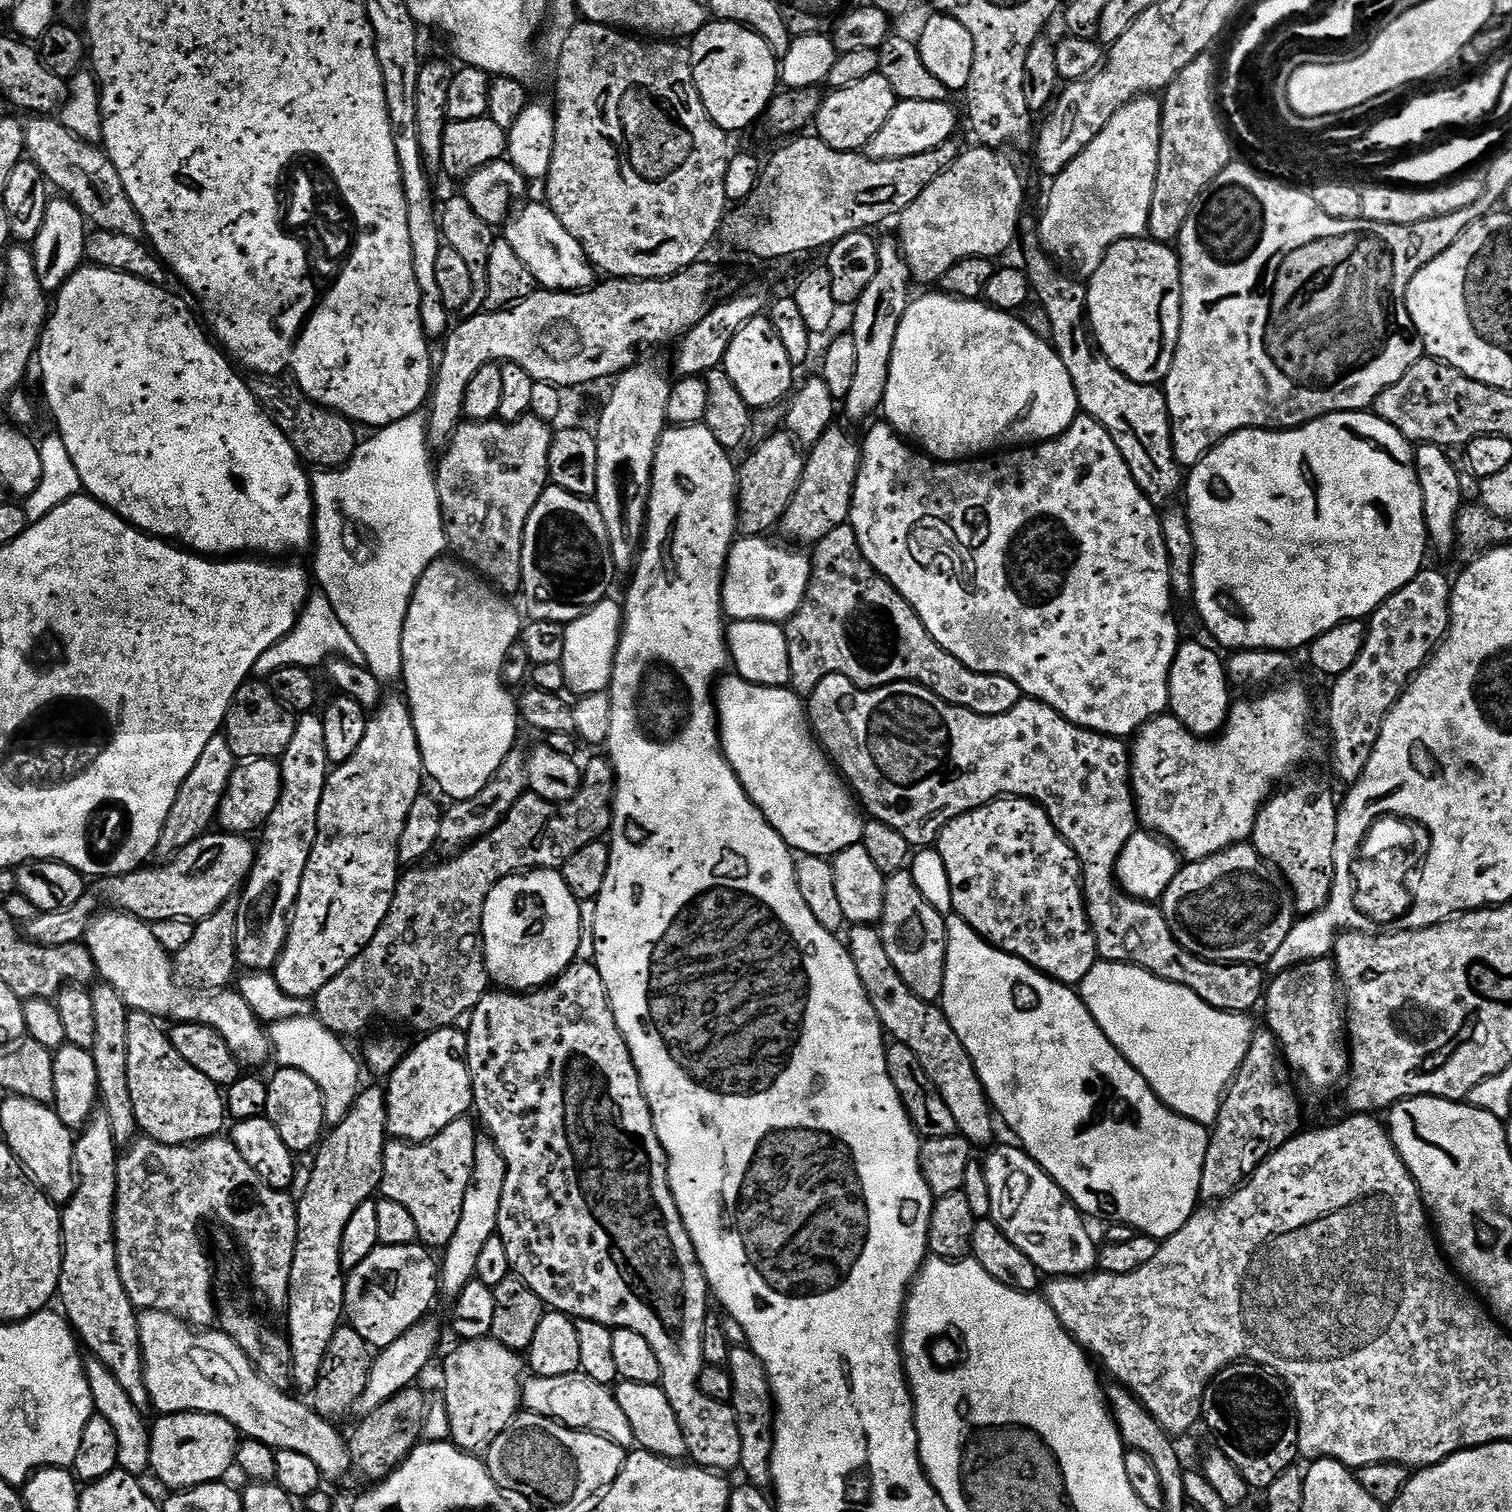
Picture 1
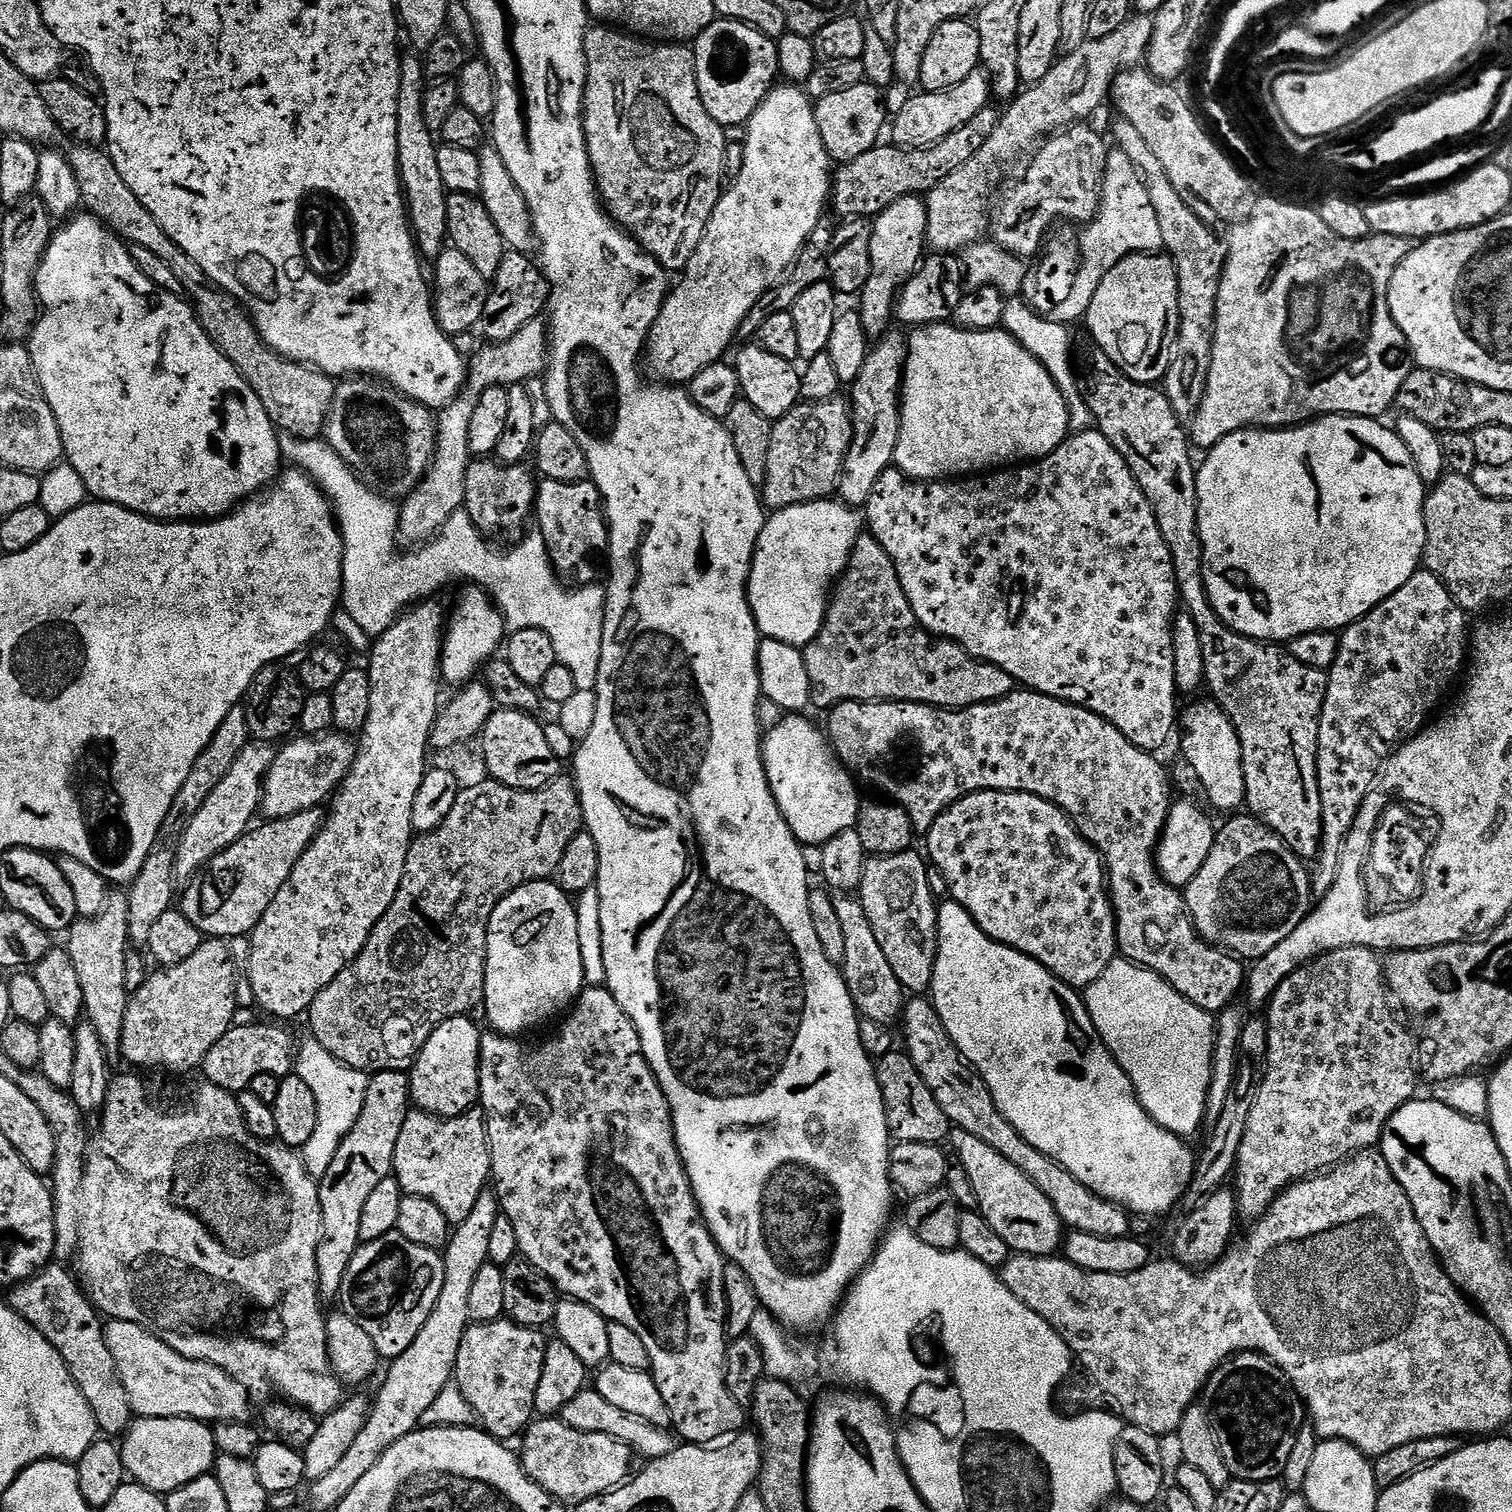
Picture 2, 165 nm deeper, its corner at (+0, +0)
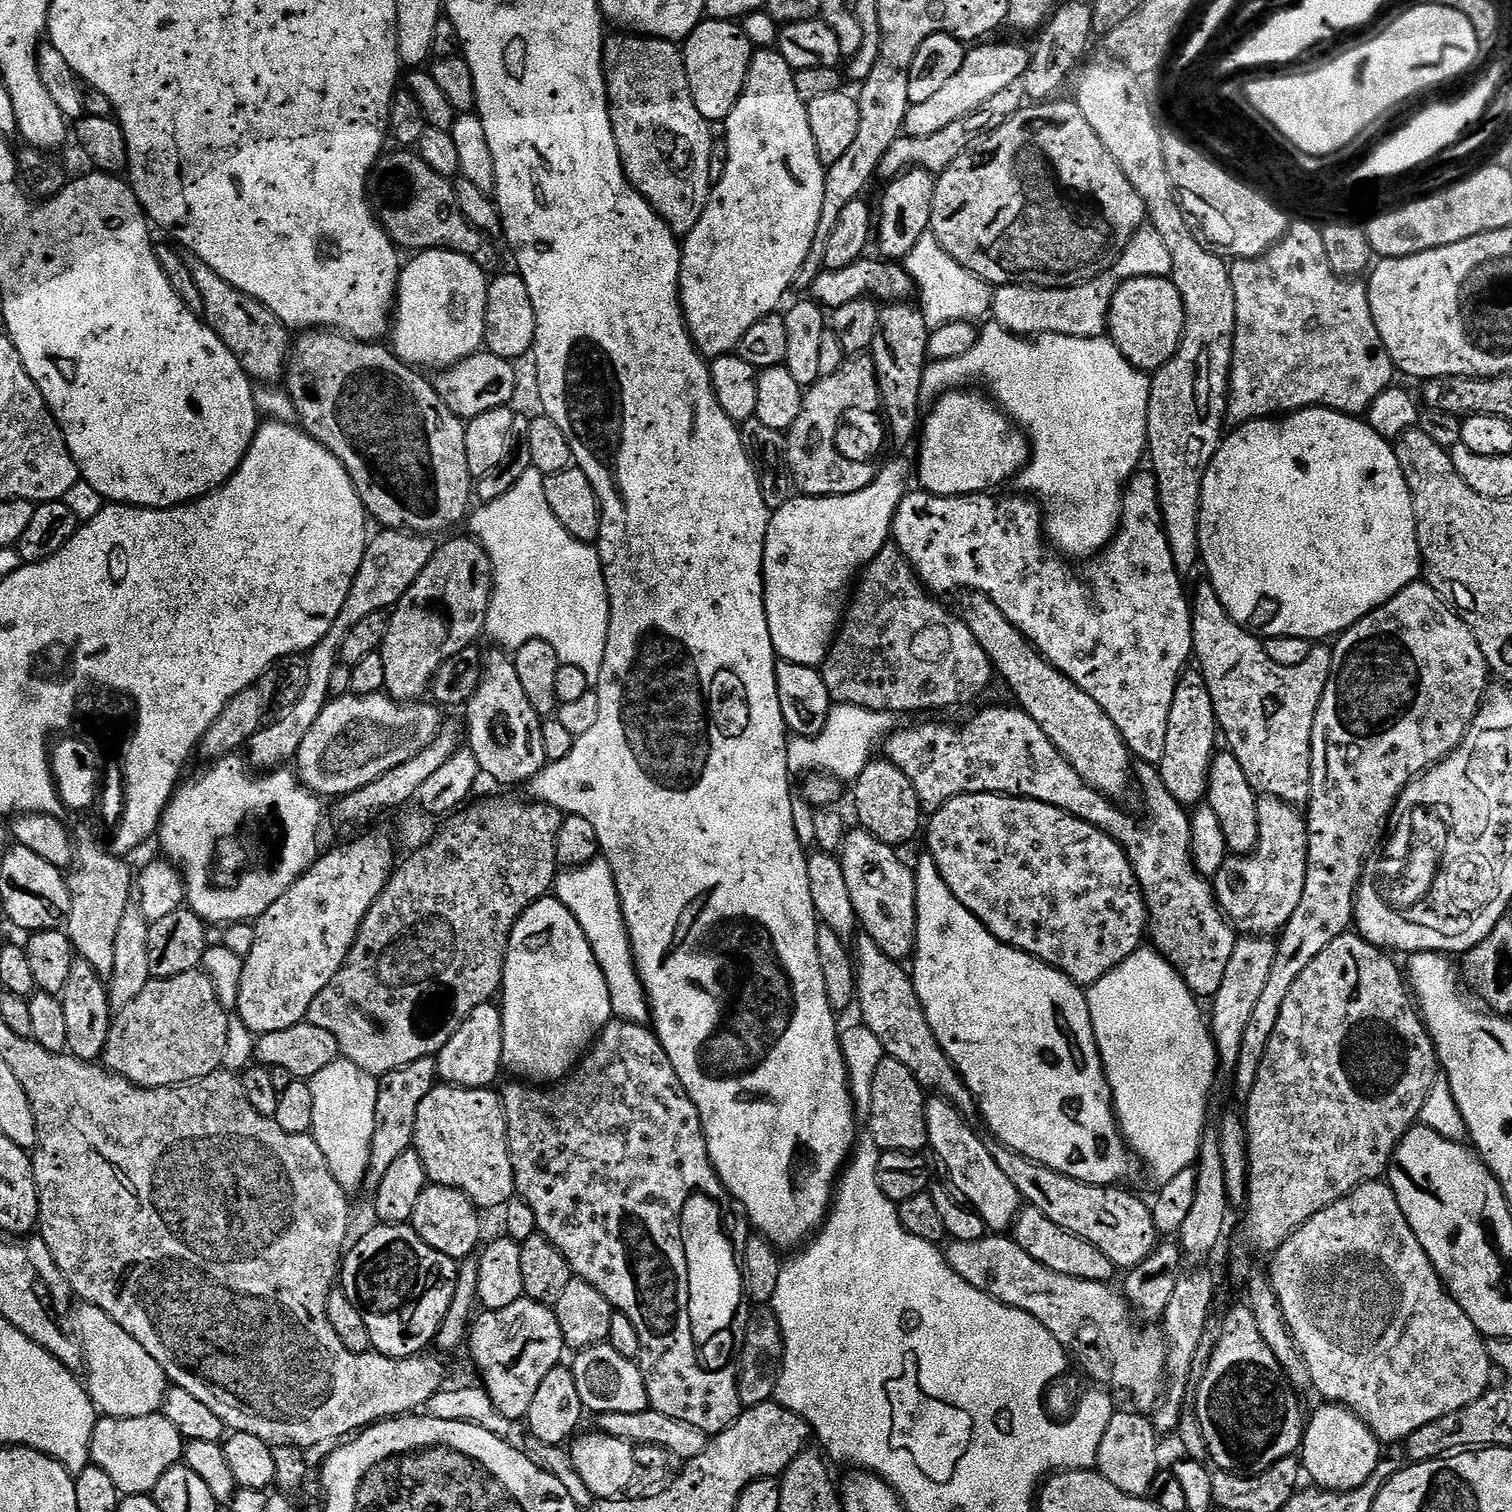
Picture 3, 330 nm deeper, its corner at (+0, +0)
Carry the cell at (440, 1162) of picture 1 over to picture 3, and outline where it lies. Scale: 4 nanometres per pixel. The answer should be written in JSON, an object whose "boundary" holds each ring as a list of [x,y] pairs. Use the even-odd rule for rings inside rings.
{"boundary":[[[437,1083],[436,1087],[430,1090],[430,1094],[426,1094],[426,1098],[422,1098],[422,1106],[418,1106],[418,1118],[414,1118],[412,1148],[418,1154],[418,1158],[422,1158],[422,1166],[426,1170],[426,1174],[431,1183],[453,1188],[462,1194],[466,1194],[472,1199],[472,1203],[476,1205],[477,1209],[485,1210],[484,1208],[496,1208],[496,1210],[500,1210],[503,1209],[509,1200],[516,1196],[514,1166],[512,1165],[510,1150],[508,1149],[506,1114],[504,1113],[504,1102],[499,1091],[493,1090],[492,1088],[456,1088],[453,1084]]]}

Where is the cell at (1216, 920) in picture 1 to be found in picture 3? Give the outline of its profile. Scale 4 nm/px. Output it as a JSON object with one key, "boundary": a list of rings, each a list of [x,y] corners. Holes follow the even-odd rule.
{"boundary":[[[1260,796],[1256,801],[1256,809],[1258,810],[1256,851],[1249,852],[1247,856],[1229,855],[1214,877],[1214,887],[1216,902],[1237,933],[1271,937],[1290,922],[1290,914],[1294,914],[1294,909],[1302,898],[1302,886],[1306,886],[1308,821],[1305,813],[1297,805],[1287,804],[1273,796]]]}

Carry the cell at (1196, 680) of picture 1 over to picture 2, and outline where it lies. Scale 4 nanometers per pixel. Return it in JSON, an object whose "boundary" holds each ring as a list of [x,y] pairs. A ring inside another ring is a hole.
{"boundary":[[[1211,698],[1196,700],[1188,709],[1183,709],[1178,720],[1180,748],[1184,751],[1184,760],[1192,767],[1194,775],[1200,779],[1208,800],[1224,814],[1236,814],[1246,804],[1246,778],[1242,766],[1242,742],[1219,704]]]}

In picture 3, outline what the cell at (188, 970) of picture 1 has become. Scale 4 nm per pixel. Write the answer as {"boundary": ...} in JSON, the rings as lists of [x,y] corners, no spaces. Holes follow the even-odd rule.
{"boundary":[[[203,970],[178,974],[174,978],[162,978],[161,980],[149,980],[148,984],[142,989],[142,994],[130,1002],[130,1006],[119,1009],[112,1017],[112,1029],[106,1038],[106,1050],[102,1057],[103,1067],[110,1072],[115,1072],[117,1076],[126,1078],[139,1088],[174,1088],[181,1084],[191,1084],[194,1080],[201,1080],[210,1075],[211,1072],[221,1071],[226,1054],[226,1030],[228,1029],[228,1018],[230,1012],[223,1008],[219,1001],[218,994],[215,993],[214,982]]]}

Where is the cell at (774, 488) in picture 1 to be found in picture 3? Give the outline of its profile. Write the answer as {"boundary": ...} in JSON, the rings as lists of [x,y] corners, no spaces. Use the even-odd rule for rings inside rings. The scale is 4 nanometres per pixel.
{"boundary":[[[856,354],[845,359],[838,371],[829,376],[821,376],[805,391],[802,410],[786,433],[786,468],[791,473],[790,480],[797,493],[806,496],[845,496],[862,490],[876,477],[878,468],[845,464],[831,448],[836,420],[839,419],[840,412],[849,407],[882,408],[876,367],[871,355]]]}

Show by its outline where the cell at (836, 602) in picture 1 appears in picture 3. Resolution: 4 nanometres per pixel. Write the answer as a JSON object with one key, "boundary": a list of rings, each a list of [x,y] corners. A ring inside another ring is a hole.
{"boundary":[[[889,542],[884,545],[882,550],[878,550],[878,554],[862,569],[858,577],[858,583],[851,593],[850,603],[844,613],[844,619],[822,665],[826,690],[830,694],[833,704],[862,706],[866,710],[895,714],[895,712],[936,712],[939,708],[956,708],[959,704],[974,703],[992,684],[992,676],[994,678],[992,663],[986,650],[982,650],[982,646],[978,646],[978,638],[974,638],[974,634],[970,634],[970,626],[966,626],[955,611],[947,612],[939,603],[943,604],[939,599],[929,595],[924,585],[920,583],[920,577],[916,575],[910,562],[900,553],[900,549],[896,547],[895,543]]]}

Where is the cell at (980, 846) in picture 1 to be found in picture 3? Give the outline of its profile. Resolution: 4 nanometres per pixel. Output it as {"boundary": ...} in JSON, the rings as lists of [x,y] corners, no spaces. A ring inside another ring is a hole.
{"boundary":[[[979,792],[969,796],[956,796],[950,802],[946,802],[934,813],[931,813],[929,822],[926,824],[926,836],[928,832],[927,855],[938,866],[938,874],[950,886],[954,898],[970,910],[986,926],[994,938],[998,938],[1003,944],[1008,944],[1012,948],[1022,950],[1026,954],[1036,956],[1044,964],[1058,969],[1062,974],[1066,974],[1074,983],[1081,986],[1091,986],[1099,982],[1103,976],[1110,974],[1130,954],[1134,954],[1142,946],[1140,939],[1145,939],[1148,926],[1148,908],[1144,904],[1144,895],[1140,889],[1140,884],[1136,880],[1134,870],[1118,842],[1110,838],[1102,830],[1098,830],[1090,822],[1082,818],[1072,816],[1069,812],[1064,812],[1061,808],[1050,806],[1046,802],[1037,800],[1027,800],[1024,796],[1002,796],[999,792]]]}

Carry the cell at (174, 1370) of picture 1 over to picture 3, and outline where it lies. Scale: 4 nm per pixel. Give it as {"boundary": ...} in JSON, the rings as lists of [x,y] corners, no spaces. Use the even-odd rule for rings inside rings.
{"boundary":[[[81,1303],[74,1312],[76,1332],[80,1336],[80,1345],[84,1347],[84,1368],[88,1372],[86,1387],[88,1397],[96,1405],[97,1413],[114,1418],[142,1418],[155,1416],[163,1409],[164,1395],[168,1393],[170,1381],[168,1375],[98,1306]]]}

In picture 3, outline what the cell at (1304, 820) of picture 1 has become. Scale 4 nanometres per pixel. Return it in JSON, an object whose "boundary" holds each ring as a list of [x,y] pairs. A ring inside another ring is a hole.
{"boundary":[[[1204,578],[1196,589],[1190,592],[1192,610],[1192,654],[1195,663],[1210,690],[1214,702],[1214,714],[1219,731],[1228,739],[1227,747],[1232,756],[1238,758],[1238,766],[1246,773],[1246,782],[1260,796],[1273,796],[1287,804],[1307,805],[1314,795],[1314,777],[1312,775],[1312,731],[1326,682],[1330,678],[1332,665],[1332,648],[1313,646],[1306,662],[1298,666],[1278,666],[1270,662],[1266,654],[1264,640],[1251,633],[1247,628],[1238,626],[1234,618],[1222,606],[1218,590],[1214,590],[1212,581]]]}

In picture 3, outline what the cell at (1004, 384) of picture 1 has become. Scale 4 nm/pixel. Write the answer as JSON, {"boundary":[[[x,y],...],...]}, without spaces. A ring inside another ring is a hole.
{"boundary":[[[953,390],[944,393],[927,409],[918,436],[920,461],[914,464],[915,475],[920,475],[919,487],[935,496],[973,496],[979,492],[991,493],[999,484],[1019,476],[1028,464],[1030,445],[1024,429],[1004,415],[1004,409],[987,395],[979,396],[972,390]]]}

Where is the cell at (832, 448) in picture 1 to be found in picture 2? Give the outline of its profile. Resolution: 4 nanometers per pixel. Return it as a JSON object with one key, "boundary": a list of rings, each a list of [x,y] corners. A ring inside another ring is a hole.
{"boundary":[[[889,330],[871,345],[862,374],[850,385],[852,444],[840,476],[838,496],[851,508],[863,509],[884,471],[893,467],[900,437],[900,405],[904,387],[904,363],[908,361],[908,336]]]}

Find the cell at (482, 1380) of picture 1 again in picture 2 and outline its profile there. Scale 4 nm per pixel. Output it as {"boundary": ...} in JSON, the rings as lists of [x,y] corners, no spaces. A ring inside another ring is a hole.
{"boundary":[[[501,1318],[489,1324],[469,1323],[466,1334],[462,1338],[462,1346],[458,1346],[455,1387],[459,1388],[466,1402],[470,1402],[479,1427],[496,1440],[512,1442],[516,1435],[517,1439],[537,1415],[538,1378],[542,1378],[542,1362],[546,1347],[544,1335],[543,1331],[523,1328],[513,1320]]]}

